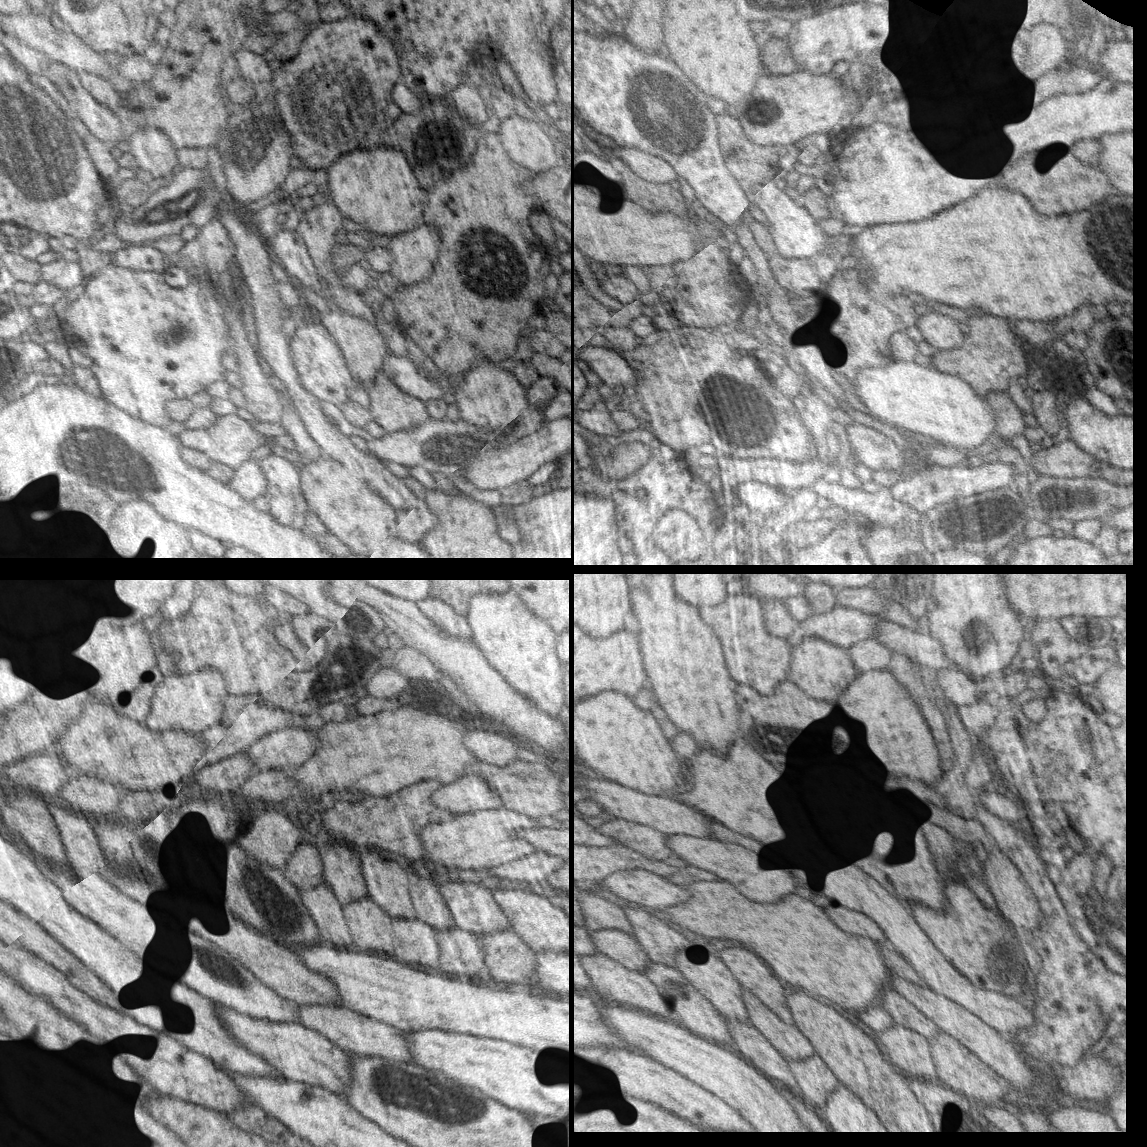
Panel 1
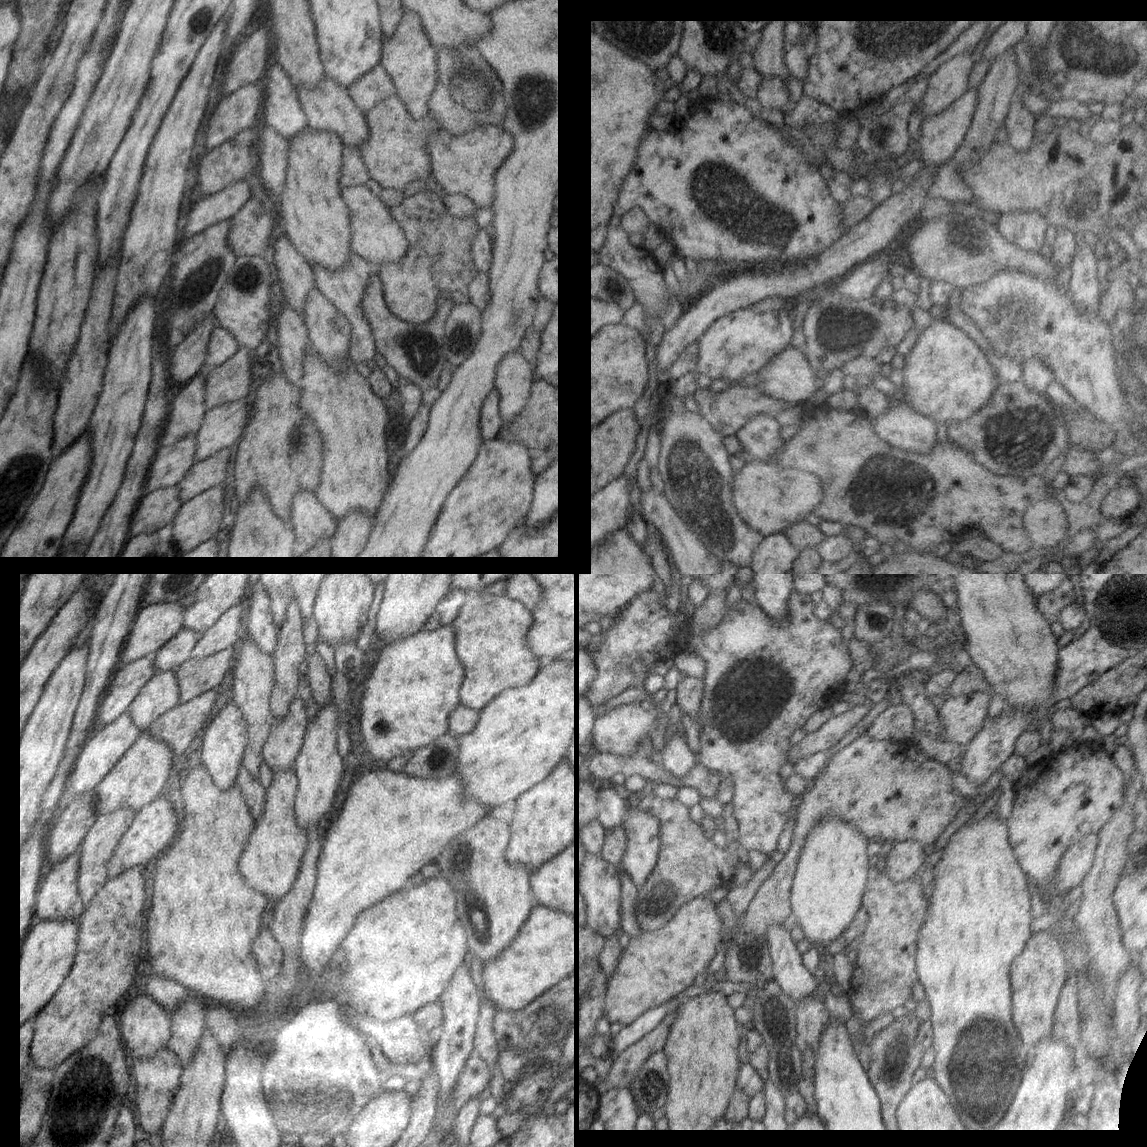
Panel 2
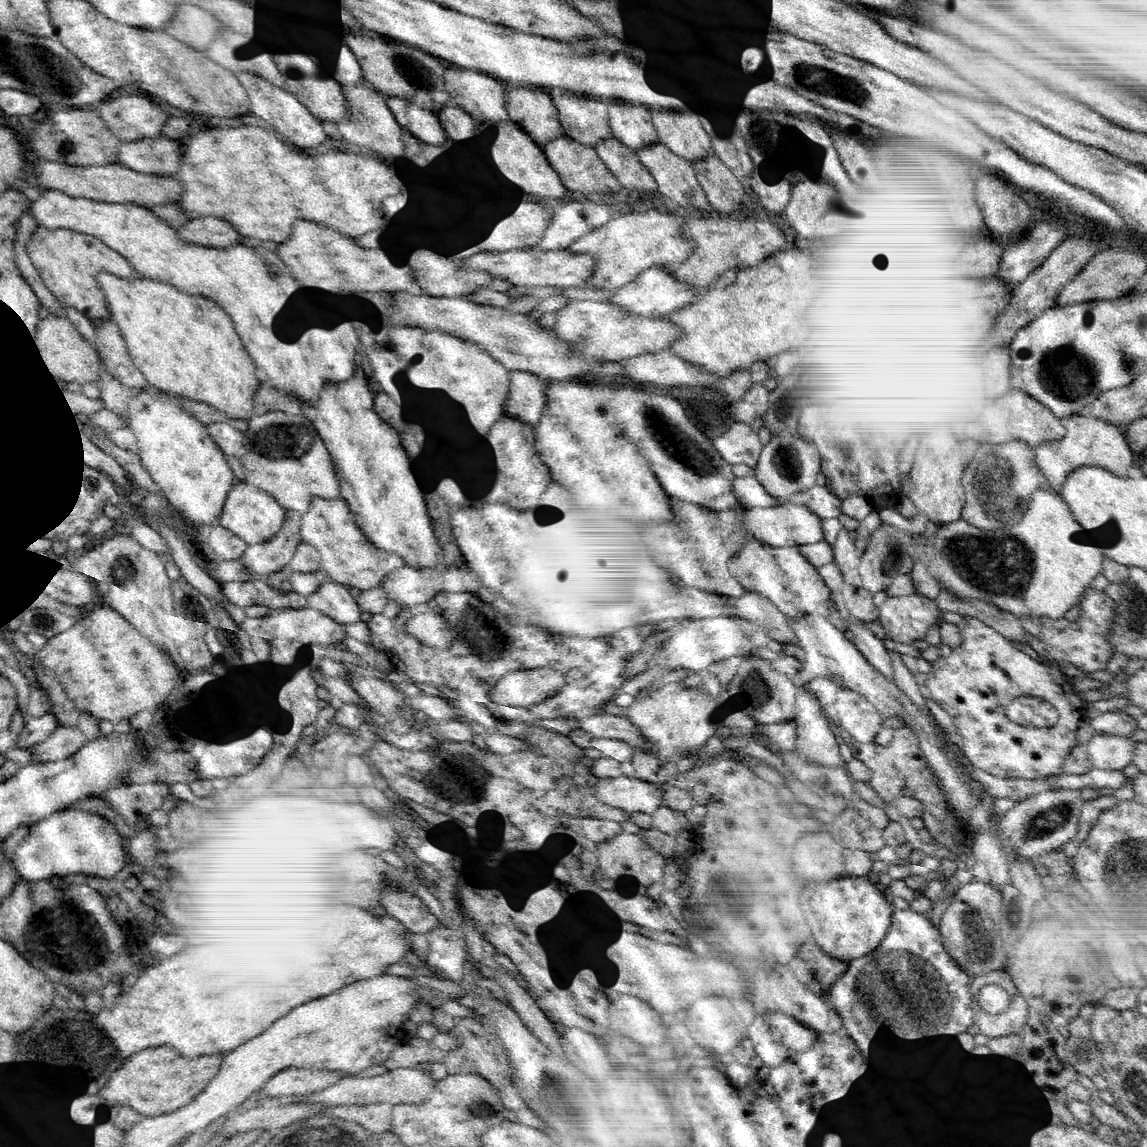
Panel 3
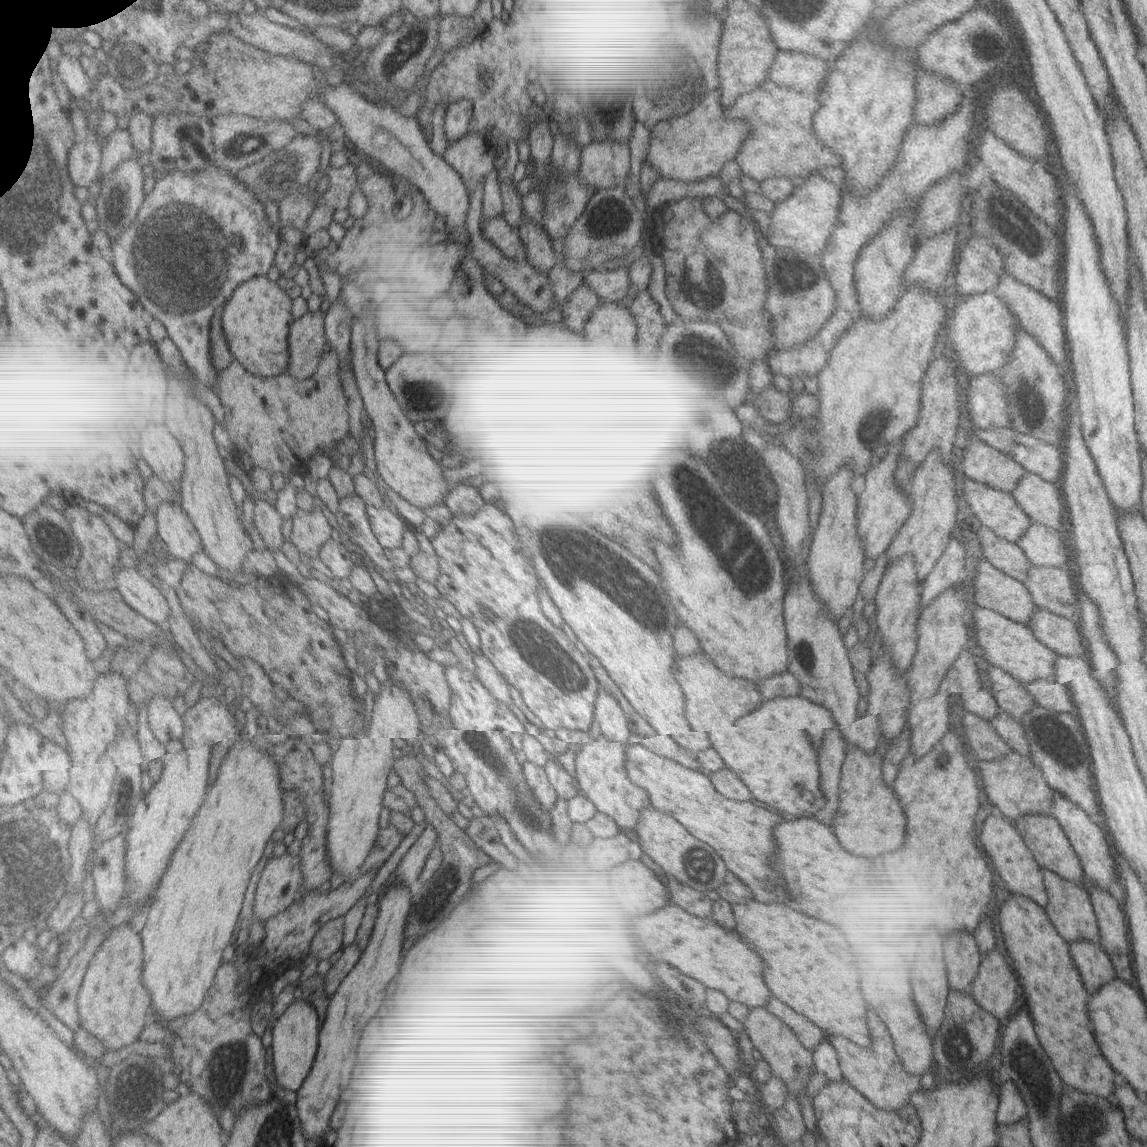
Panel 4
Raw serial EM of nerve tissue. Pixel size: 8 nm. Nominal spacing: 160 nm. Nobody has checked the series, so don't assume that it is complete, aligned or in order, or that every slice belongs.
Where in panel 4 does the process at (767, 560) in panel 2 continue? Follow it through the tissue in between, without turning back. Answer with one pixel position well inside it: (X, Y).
(385, 526)

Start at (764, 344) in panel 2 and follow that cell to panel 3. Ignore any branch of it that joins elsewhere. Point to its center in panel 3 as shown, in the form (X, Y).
(860, 722)

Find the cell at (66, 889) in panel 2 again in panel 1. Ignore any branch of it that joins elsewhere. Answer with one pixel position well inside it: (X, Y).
(814, 1079)

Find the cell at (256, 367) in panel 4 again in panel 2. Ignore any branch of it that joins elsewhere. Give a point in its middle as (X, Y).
(949, 377)

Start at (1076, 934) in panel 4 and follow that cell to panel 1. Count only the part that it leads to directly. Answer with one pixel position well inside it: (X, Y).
(790, 1041)

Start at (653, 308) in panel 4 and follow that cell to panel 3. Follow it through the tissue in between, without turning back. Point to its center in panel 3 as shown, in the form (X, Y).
(819, 502)

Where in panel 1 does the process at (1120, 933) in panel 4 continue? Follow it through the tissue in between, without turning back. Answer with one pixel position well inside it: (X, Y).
(756, 1048)

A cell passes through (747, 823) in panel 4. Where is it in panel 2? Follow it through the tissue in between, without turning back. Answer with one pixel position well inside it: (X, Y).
(520, 738)

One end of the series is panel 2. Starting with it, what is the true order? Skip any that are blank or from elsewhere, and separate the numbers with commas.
2, 1, 3, 4

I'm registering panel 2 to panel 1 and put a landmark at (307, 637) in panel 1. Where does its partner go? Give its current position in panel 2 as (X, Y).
(452, 317)

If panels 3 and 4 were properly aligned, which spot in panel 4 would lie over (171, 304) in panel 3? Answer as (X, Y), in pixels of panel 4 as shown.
(825, 967)

